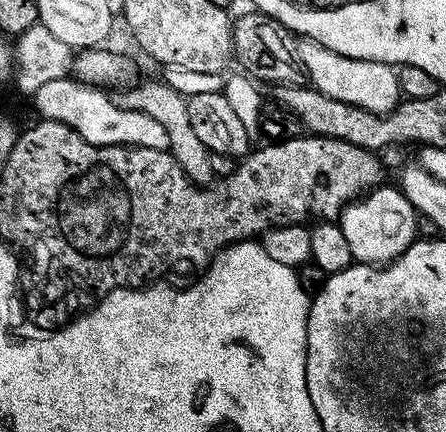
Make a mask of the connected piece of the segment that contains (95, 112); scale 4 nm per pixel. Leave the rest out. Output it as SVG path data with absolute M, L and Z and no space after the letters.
M69 75L46 83L36 91L32 103L38 108L39 118L64 123L93 145L135 145L169 150L168 131L164 131L152 115L144 115L129 107L121 109L106 93L109 92L105 88L86 85Z

